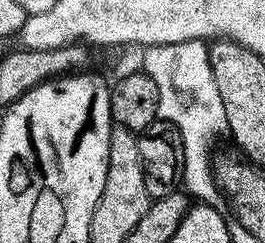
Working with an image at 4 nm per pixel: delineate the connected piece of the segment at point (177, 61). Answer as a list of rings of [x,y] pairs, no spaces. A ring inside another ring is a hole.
[[[197,39],[181,44],[153,46],[146,48],[143,55],[142,70],[159,91],[157,118],[173,125],[179,131],[183,143],[182,186],[191,197],[195,197],[194,200],[202,204],[214,204],[217,191],[212,180],[211,149],[217,137],[228,132],[228,125],[219,87],[211,72],[208,44]]]

